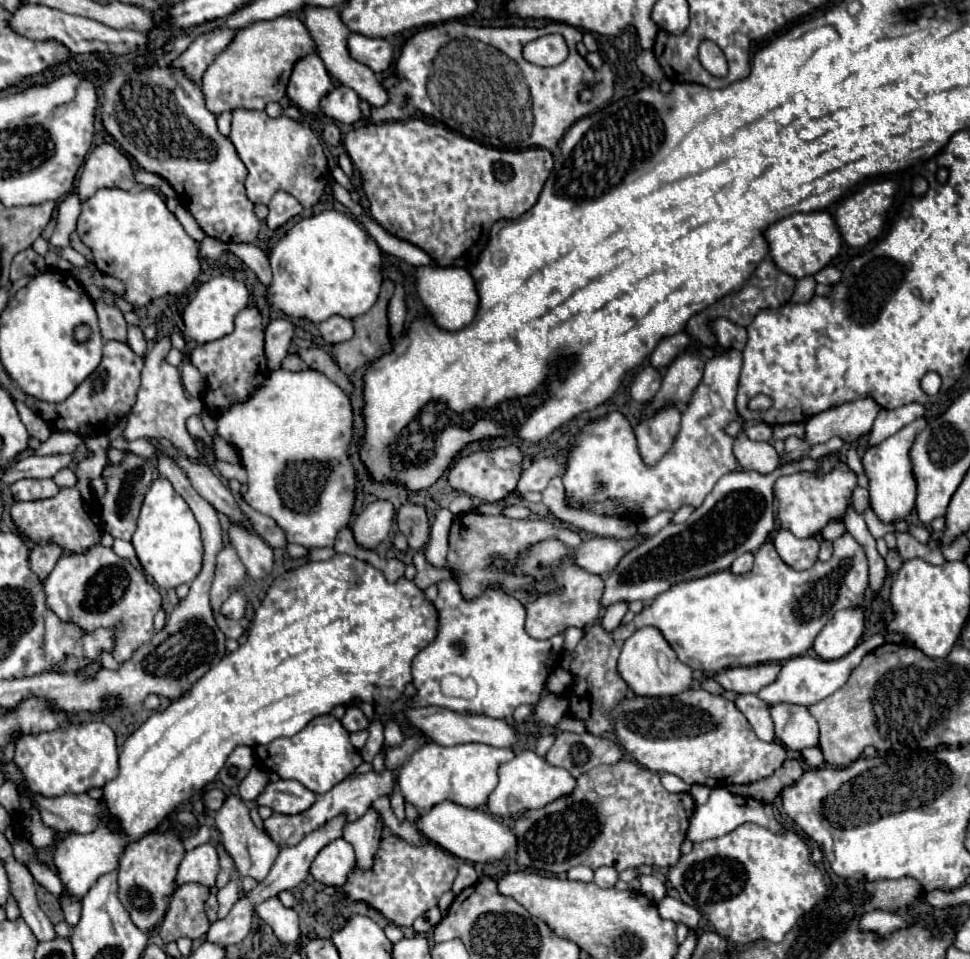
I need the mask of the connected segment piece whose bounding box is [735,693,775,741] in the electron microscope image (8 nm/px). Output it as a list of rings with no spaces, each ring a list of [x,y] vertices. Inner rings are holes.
[[[751,693],[749,695],[739,695],[735,699],[735,707],[747,717],[747,721],[751,723],[751,727],[757,733],[759,739],[763,739],[763,741],[773,741],[775,739],[769,707],[757,695],[751,695]]]

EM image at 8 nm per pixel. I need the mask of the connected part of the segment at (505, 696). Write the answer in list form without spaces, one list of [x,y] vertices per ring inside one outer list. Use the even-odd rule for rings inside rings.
[[[455,579],[439,581],[437,589],[437,635],[413,659],[411,675],[417,693],[409,699],[407,707],[415,709],[435,705],[459,713],[479,713],[495,719],[507,719],[519,705],[537,703],[551,673],[547,667],[553,667],[563,653],[565,633],[547,641],[531,639],[525,631],[527,613],[523,611],[523,603],[505,591],[485,591],[475,599],[467,599]],[[449,673],[473,677],[477,683],[477,697],[469,701],[443,695],[439,681]]]

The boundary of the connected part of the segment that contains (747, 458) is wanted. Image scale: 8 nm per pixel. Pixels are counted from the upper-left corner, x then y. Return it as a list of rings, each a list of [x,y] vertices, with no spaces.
[[[737,435],[733,451],[735,451],[735,457],[745,471],[771,473],[783,465],[783,461],[779,459],[773,445],[751,441],[745,435]]]

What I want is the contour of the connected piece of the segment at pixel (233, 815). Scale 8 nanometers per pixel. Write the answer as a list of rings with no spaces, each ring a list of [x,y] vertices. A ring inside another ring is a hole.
[[[231,795],[225,799],[223,807],[215,815],[215,827],[219,827],[219,831],[221,831],[221,843],[227,849],[227,853],[233,857],[237,873],[241,877],[249,875],[257,883],[261,883],[269,875],[269,871],[271,871],[271,867],[279,855],[279,847],[271,841],[269,835],[265,835],[263,831],[259,831],[253,825],[253,821],[249,817],[249,809],[245,807],[245,803],[239,797]]]

